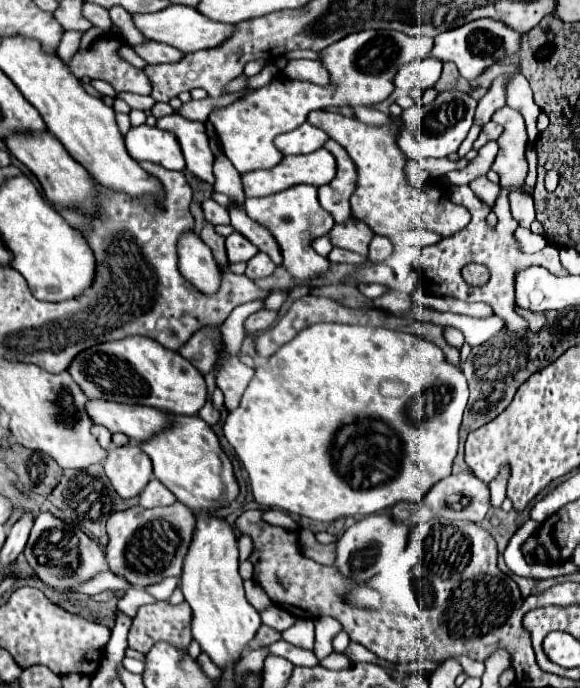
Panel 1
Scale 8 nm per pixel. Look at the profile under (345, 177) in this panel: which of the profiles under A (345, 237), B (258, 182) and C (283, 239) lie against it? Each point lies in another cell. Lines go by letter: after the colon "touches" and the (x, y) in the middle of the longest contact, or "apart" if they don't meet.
A: touches (344, 221)
B: touches (335, 163)
C: touches (324, 207)

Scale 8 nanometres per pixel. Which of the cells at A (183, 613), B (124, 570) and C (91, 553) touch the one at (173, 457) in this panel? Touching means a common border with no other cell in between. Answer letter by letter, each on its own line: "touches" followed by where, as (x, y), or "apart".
A: apart
B: touches (174, 495)
C: apart

